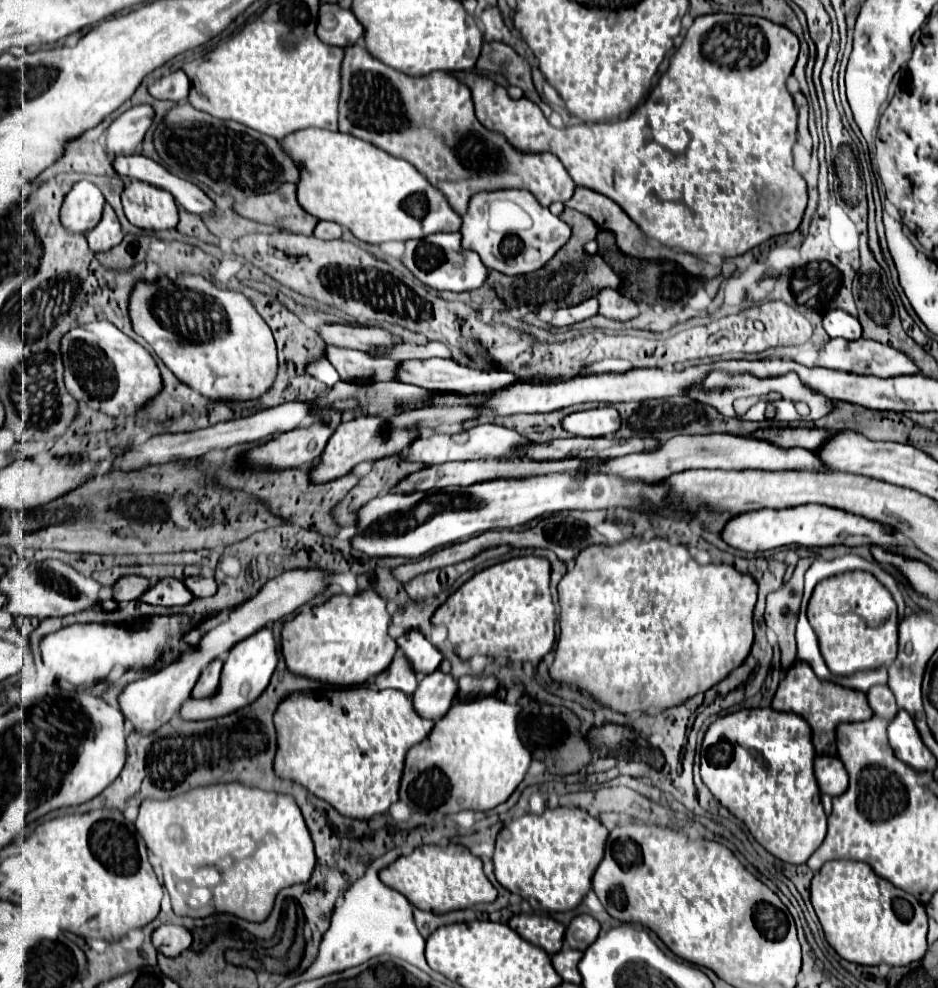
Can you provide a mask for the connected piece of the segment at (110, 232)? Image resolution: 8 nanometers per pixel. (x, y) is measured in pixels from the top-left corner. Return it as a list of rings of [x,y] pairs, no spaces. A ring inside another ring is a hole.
[[[105,205],[99,225],[87,233],[89,247],[93,251],[109,251],[111,247],[119,245],[121,239],[123,239],[123,231],[117,221],[117,215],[111,205]]]

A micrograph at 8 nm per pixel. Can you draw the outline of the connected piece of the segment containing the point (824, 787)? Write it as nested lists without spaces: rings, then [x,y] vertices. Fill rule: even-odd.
[[[819,755],[815,757],[815,779],[821,789],[821,793],[827,793],[831,797],[841,795],[847,789],[847,771],[839,757],[833,755]]]

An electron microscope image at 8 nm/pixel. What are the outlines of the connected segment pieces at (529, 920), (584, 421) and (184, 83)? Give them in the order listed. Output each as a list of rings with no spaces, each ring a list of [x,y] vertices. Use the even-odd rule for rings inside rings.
[[[515,915],[511,917],[509,927],[549,955],[555,955],[563,947],[565,927],[547,915]]]
[[[599,407],[589,411],[571,413],[563,419],[563,427],[577,437],[603,437],[615,435],[621,425],[621,417],[615,407]]]
[[[181,69],[173,71],[167,77],[161,77],[149,85],[149,95],[155,99],[169,99],[169,101],[179,103],[179,101],[187,99],[187,93],[189,93],[189,79]]]

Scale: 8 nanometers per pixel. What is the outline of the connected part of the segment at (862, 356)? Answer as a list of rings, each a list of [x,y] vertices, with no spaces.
[[[831,339],[821,351],[819,351],[819,365],[837,369],[837,371],[847,371],[847,373],[859,373],[859,375],[877,375],[877,377],[897,377],[897,375],[911,375],[919,373],[915,363],[905,355],[899,353],[897,349],[889,345],[881,345],[877,341],[869,339],[857,339],[857,341],[847,341],[847,339]]]

